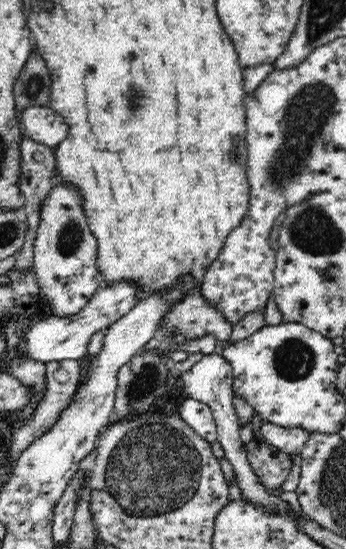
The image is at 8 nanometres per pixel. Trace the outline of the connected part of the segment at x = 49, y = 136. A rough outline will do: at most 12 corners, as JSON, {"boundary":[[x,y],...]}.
{"boundary":[[50,106],[20,114],[20,126],[35,142],[55,148],[68,125]]}

